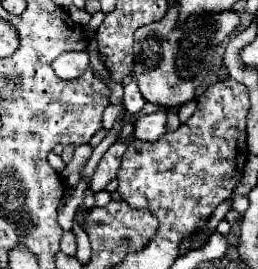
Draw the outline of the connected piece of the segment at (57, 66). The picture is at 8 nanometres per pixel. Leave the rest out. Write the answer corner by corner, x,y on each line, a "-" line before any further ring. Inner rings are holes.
78,51
78,53
64,53
60,55
52,67
54,71
64,77
64,79
74,79
74,77
82,77
86,73
90,65
90,59
88,59
88,53
86,51

